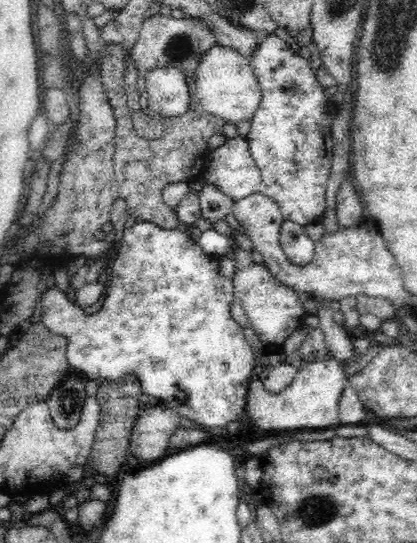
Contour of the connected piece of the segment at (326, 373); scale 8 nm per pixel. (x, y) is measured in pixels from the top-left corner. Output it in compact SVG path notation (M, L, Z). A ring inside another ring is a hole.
M315 361L307 363L303 371L297 373L293 383L279 393L271 393L263 387L263 379L249 383L249 399L247 399L247 415L251 423L259 429L273 431L291 431L291 429L331 429L339 427L339 399L345 389L345 369L341 363Z

